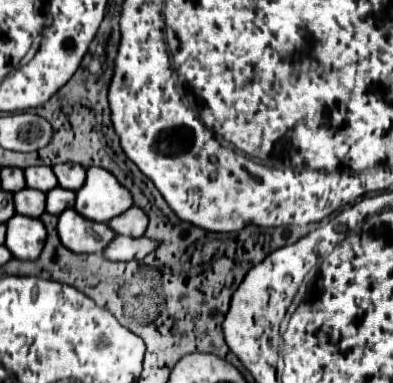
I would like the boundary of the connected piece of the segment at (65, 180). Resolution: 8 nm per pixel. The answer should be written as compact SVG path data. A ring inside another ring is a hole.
M57 164L53 166L53 172L59 180L59 186L67 190L79 190L85 182L85 168L79 164Z

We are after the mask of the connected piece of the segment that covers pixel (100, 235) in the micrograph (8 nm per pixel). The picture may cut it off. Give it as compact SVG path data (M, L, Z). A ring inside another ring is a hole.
M67 208L59 216L57 234L65 248L81 254L81 252L101 252L109 240L113 240L113 230L109 230L107 224L85 220L81 214L77 214L73 208Z

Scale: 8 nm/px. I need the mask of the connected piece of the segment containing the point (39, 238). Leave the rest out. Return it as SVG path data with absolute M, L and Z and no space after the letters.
M15 214L7 222L7 240L5 246L11 250L13 258L17 260L37 260L45 246L45 226L39 218L29 218Z

